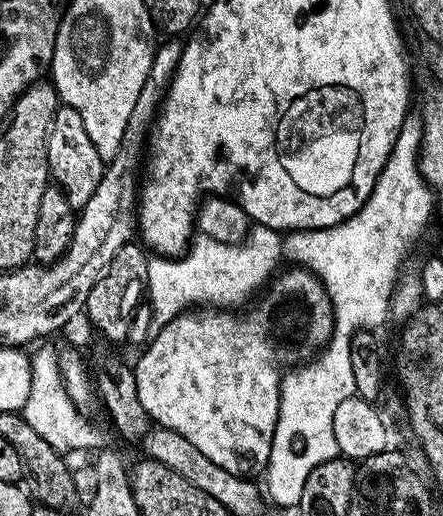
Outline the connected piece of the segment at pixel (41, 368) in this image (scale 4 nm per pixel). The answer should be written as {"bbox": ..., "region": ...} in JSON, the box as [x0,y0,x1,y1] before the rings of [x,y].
{"bbox":[22,344,106,453],"region":[[[44,344],[36,354],[31,355],[31,386],[28,400],[22,409],[25,420],[48,444],[52,445],[58,453],[67,453],[76,450],[103,449],[106,438],[102,429],[86,418],[81,418],[81,411],[68,396],[66,386],[62,382],[62,374],[59,368],[59,353]]]}

